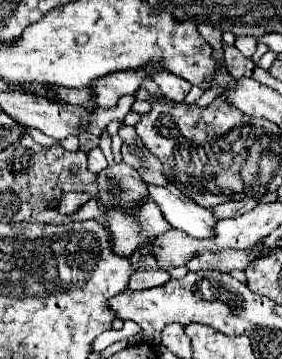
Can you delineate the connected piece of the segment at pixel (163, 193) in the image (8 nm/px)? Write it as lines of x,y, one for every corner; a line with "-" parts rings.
147,183
147,191
157,201
165,219
175,229
181,229
187,235
197,237
197,239
205,239
205,237
213,235
213,227
217,221
215,221
211,209
197,205
195,201
185,197
171,183
167,183
165,187
157,187
157,185

